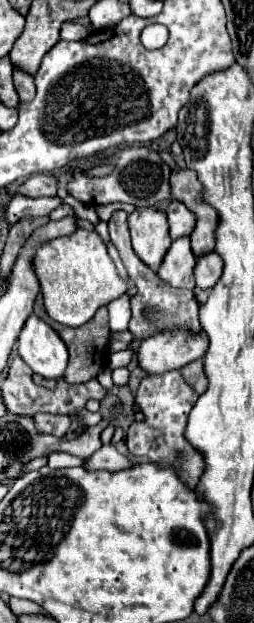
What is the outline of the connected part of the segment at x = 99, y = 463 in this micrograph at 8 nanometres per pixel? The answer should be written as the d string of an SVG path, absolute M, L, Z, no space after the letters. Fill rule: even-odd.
M111 444L101 446L95 454L91 454L87 460L83 460L83 468L87 470L111 470L117 472L121 468L129 468L133 462L119 454Z

